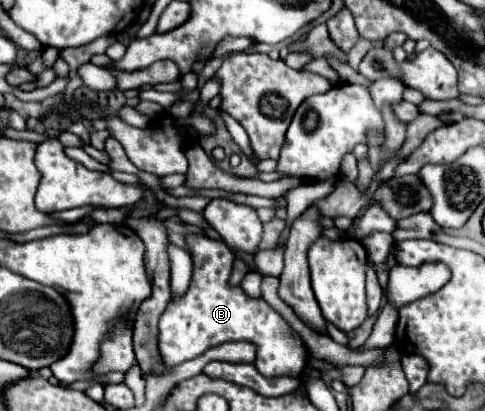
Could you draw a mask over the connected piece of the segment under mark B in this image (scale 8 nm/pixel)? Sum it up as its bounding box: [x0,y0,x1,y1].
[158,233,310,377]

